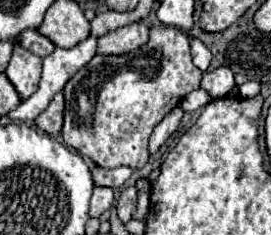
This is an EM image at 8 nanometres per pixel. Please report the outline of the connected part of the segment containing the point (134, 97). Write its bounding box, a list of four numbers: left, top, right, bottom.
[64,26,202,168]

